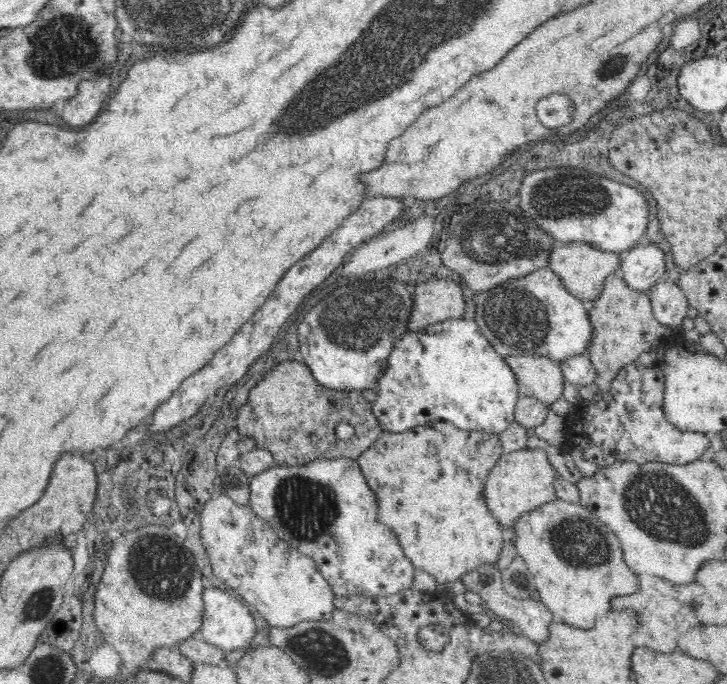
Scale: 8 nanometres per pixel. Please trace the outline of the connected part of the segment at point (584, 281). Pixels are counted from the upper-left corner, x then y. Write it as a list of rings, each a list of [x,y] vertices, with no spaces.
[[[555,241],[555,246],[548,256],[548,266],[560,277],[568,293],[578,297],[583,303],[588,303],[602,294],[606,276],[618,271],[620,257],[619,253],[604,252],[588,243]]]

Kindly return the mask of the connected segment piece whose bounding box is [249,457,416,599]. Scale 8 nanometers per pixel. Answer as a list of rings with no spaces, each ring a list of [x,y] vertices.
[[[350,457],[314,461],[308,465],[275,466],[250,477],[249,505],[288,545],[312,557],[337,599],[354,595],[389,596],[411,588],[415,566],[404,554],[396,533],[378,521],[378,497],[366,483],[362,469]]]

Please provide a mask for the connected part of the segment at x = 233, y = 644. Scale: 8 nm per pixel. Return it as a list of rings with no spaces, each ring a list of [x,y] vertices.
[[[216,586],[205,587],[202,592],[205,605],[202,624],[200,624],[200,633],[204,639],[212,645],[223,649],[225,653],[236,649],[248,648],[256,632],[254,617],[244,602],[229,590],[224,592],[223,588]]]

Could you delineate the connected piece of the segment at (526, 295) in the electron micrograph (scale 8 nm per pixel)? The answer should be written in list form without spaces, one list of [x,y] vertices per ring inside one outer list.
[[[512,279],[480,293],[473,320],[498,355],[504,358],[529,354],[548,357],[548,350],[544,346],[544,338],[550,328],[546,304],[540,302],[532,292],[518,286],[514,288]]]

